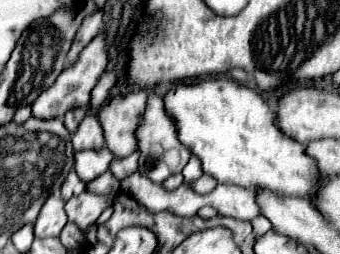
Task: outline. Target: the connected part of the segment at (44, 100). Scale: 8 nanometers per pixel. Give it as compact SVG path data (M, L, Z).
M99 33L77 57L77 61L69 67L65 67L61 71L61 75L55 79L55 83L51 87L47 87L47 91L43 91L35 103L31 105L33 107L33 117L37 119L61 119L69 109L75 109L75 107L87 107L89 103L89 93L91 89L95 87L95 83L99 81L101 73L105 71L107 67L107 51L105 51L105 37Z

